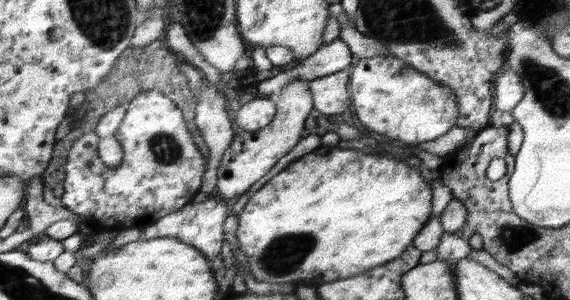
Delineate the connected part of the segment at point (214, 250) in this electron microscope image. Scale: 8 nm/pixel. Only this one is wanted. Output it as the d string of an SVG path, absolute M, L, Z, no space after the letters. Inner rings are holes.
M215 196L200 202L200 204L190 204L176 213L165 216L164 219L144 230L143 237L146 240L173 237L188 244L196 245L203 256L206 256L208 260L214 260L220 254L220 248L222 248L222 236L224 236L222 228L224 228L226 216L228 216L226 200L218 199Z

